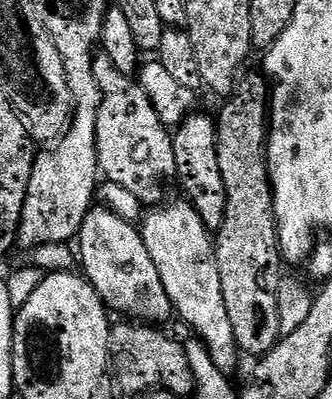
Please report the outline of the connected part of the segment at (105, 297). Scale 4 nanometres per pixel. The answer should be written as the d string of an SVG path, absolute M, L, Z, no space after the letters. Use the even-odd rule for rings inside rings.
M96 205L85 216L77 235L77 258L81 263L82 273L91 287L99 293L99 299L108 311L115 313L116 310L119 314L128 314L128 319L138 320L143 324L163 324L159 322L167 322L173 318L173 307L165 292L165 284L161 284L161 272L157 272L157 264L153 262L153 256L145 246L142 233L136 227L134 230L131 227L134 225L122 213L119 214Z

